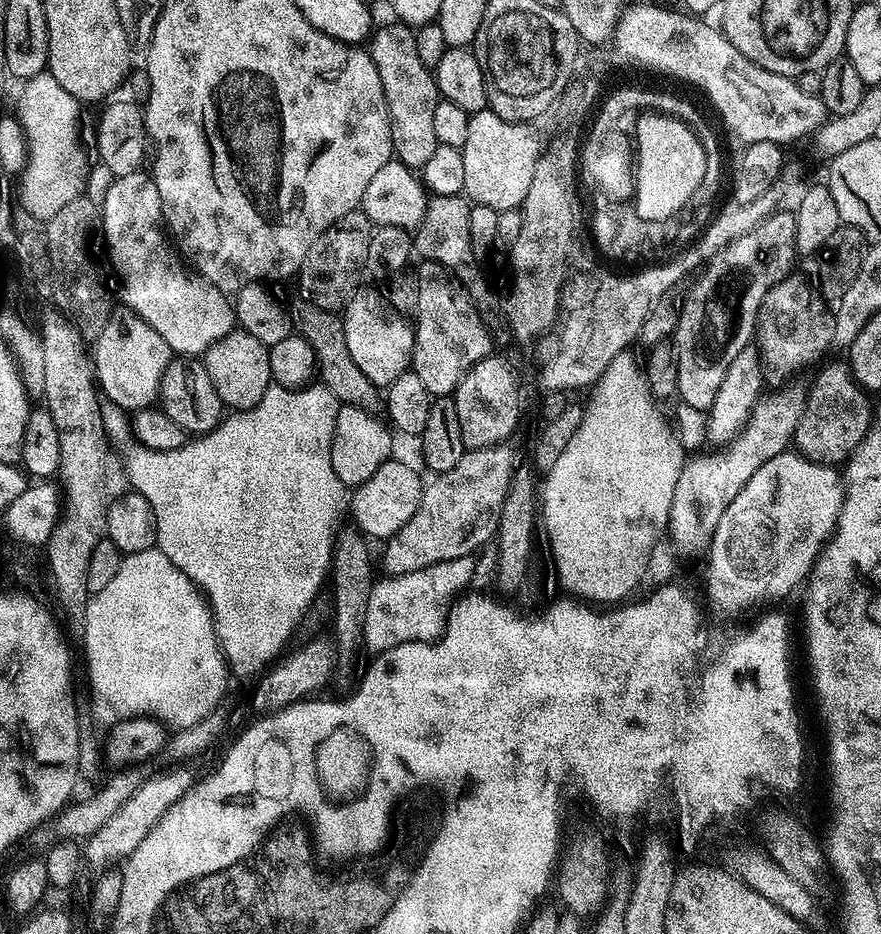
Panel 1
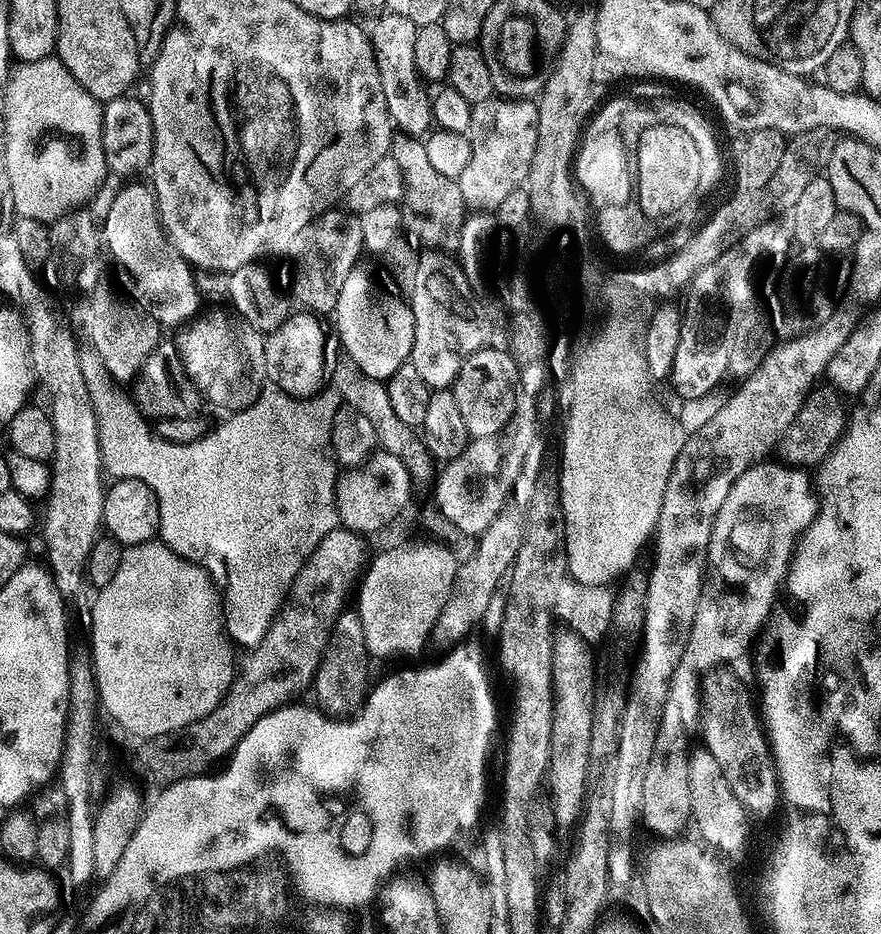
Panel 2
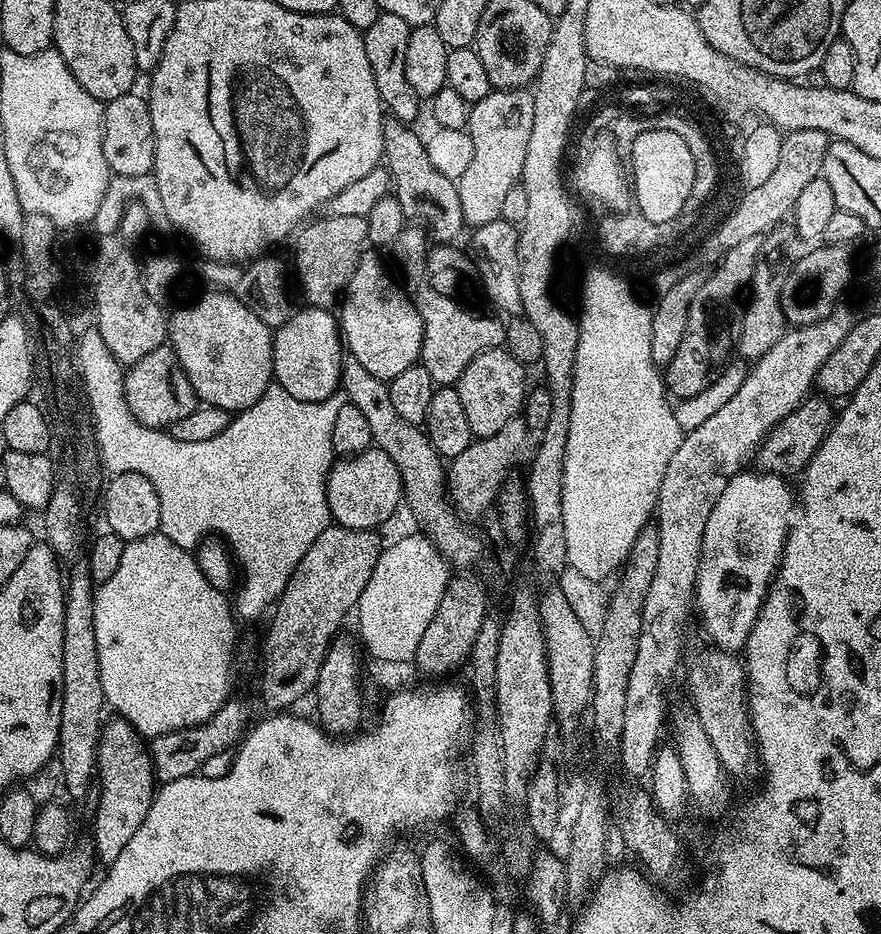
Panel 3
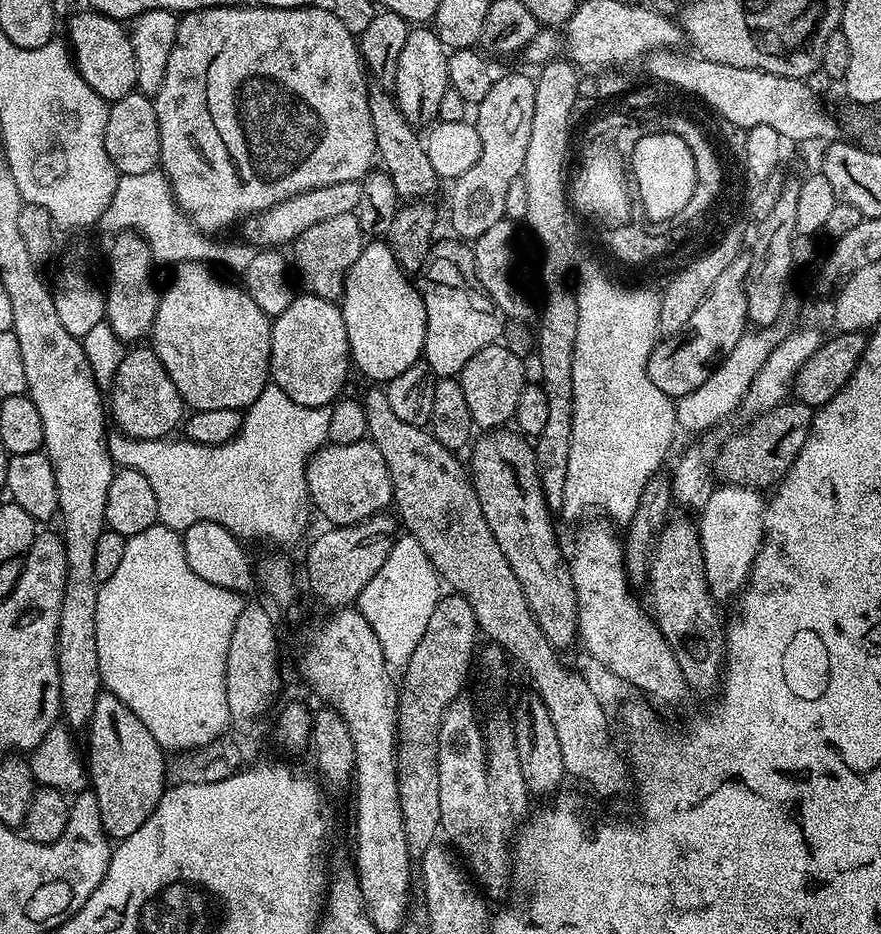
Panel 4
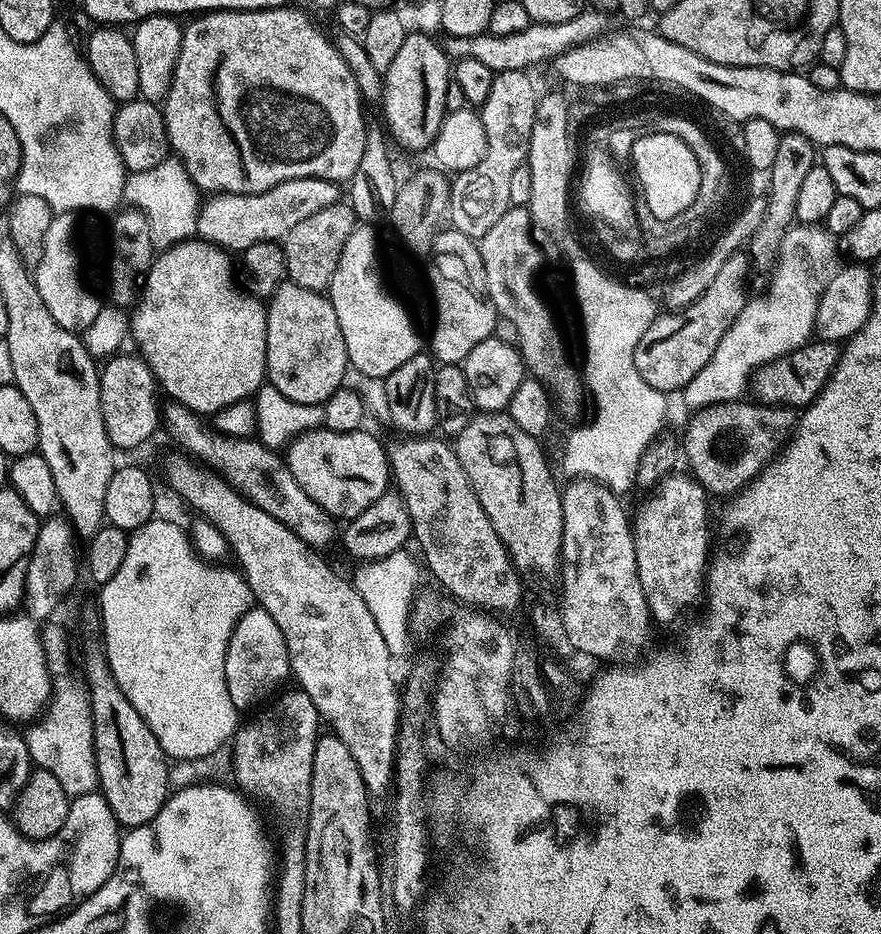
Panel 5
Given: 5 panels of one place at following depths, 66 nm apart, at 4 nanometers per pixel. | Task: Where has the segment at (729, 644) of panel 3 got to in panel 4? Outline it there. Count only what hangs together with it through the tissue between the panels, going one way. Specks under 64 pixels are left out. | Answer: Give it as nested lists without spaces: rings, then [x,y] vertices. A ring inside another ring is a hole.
[[[721,483],[699,509],[698,531],[700,549],[704,559],[704,573],[713,600],[731,601],[744,591],[748,576],[766,539],[766,500],[757,489],[744,488],[741,484]]]

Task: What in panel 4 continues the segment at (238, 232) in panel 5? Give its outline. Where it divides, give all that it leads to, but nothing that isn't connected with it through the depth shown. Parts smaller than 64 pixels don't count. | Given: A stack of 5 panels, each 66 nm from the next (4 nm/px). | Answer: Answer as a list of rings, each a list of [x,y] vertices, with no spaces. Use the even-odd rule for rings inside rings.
[[[359,180],[338,182],[334,186],[322,186],[321,188],[310,190],[309,192],[301,192],[298,196],[286,198],[281,204],[276,204],[274,207],[266,209],[265,212],[257,212],[255,216],[247,217],[242,224],[242,227],[244,227],[243,239],[247,241],[247,243],[257,246],[291,245],[292,241],[296,239],[296,236],[302,234],[302,230],[310,230],[310,226],[314,226],[314,222],[326,222],[326,218],[335,218],[337,214],[356,212],[363,198],[361,185],[361,181]]]

